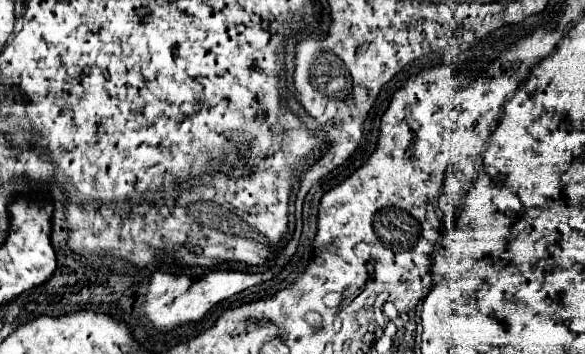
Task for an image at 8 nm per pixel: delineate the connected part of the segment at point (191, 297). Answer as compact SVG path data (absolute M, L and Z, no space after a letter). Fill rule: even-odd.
M211 271L203 279L191 283L189 277L173 277L167 273L155 273L151 277L149 289L143 299L143 315L149 319L153 329L167 333L181 325L199 321L213 305L237 295L237 293L252 286L262 284L262 274L233 273L233 271Z

